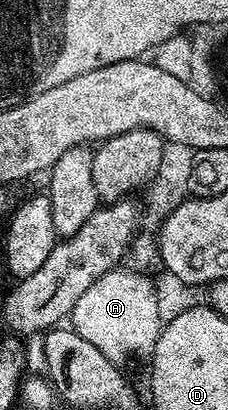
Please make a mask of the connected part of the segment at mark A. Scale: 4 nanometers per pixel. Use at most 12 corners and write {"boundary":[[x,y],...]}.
{"boundary":[[114,269],[75,301],[72,330],[118,365],[152,356],[156,285]]}

